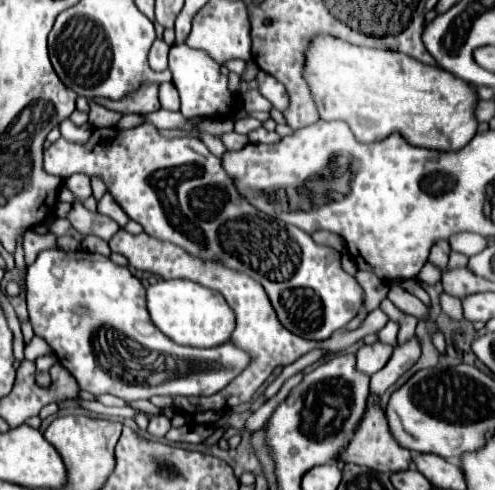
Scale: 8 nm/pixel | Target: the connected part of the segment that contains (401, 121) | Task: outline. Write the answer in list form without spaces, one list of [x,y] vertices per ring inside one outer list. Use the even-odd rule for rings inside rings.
[[[318,34],[306,48],[302,76],[310,86],[320,118],[346,120],[358,142],[378,142],[398,132],[414,146],[460,150],[478,128],[476,86],[440,66],[422,64],[402,52],[362,48]]]

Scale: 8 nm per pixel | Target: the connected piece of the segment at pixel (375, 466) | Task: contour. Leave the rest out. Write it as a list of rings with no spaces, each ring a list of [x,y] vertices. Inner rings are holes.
[[[372,404],[366,408],[354,436],[350,438],[350,442],[344,446],[344,450],[338,454],[336,462],[344,462],[344,464],[358,464],[358,466],[368,466],[372,470],[378,470],[378,472],[386,472],[386,474],[392,474],[392,472],[398,472],[398,470],[408,470],[412,466],[412,454],[402,448],[392,436],[390,436],[390,430],[388,430],[388,424],[384,420],[384,410],[378,406],[378,404]]]

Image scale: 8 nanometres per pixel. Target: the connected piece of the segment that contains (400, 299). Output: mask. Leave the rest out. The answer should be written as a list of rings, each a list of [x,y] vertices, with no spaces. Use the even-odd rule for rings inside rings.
[[[392,284],[390,286],[390,292],[388,292],[388,298],[396,304],[396,308],[400,308],[402,312],[406,312],[406,314],[412,314],[412,316],[416,316],[416,318],[422,318],[422,316],[426,316],[426,306],[416,298],[416,296],[412,296],[412,294],[408,294],[402,286],[398,286],[398,284]]]

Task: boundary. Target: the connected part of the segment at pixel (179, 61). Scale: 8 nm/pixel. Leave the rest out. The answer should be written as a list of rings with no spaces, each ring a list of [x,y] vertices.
[[[172,46],[170,48],[170,70],[172,70],[172,82],[174,86],[178,86],[178,92],[180,92],[184,116],[210,118],[214,114],[230,112],[232,92],[228,90],[228,78],[220,74],[220,64],[216,64],[204,50],[196,50],[190,46]]]

